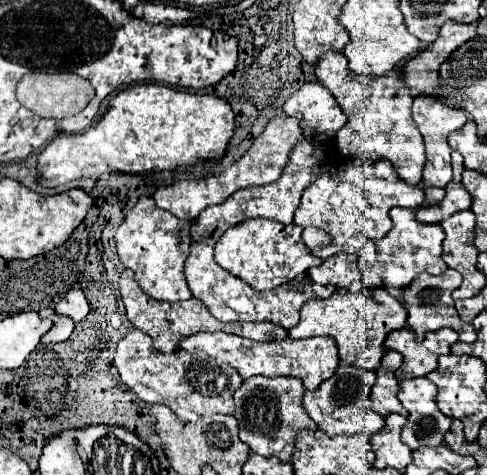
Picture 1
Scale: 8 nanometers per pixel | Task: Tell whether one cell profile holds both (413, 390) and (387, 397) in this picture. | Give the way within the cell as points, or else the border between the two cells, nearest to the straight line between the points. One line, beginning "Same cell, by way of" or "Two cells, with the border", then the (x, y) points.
Two cells, with the border (399, 381), (400, 391), (398, 391), (398, 397), (401, 401), (401, 404), (403, 404), (405, 410), (407, 410), (408, 412), (407, 417)

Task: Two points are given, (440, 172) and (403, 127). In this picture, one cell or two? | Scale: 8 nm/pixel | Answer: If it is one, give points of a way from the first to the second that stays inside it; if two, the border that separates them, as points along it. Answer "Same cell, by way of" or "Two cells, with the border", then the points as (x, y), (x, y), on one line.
Two cells, with the border (414, 97), (412, 117), (414, 125), (417, 125), (419, 132), (422, 134), (426, 152), (425, 169), (422, 171), (421, 185)

